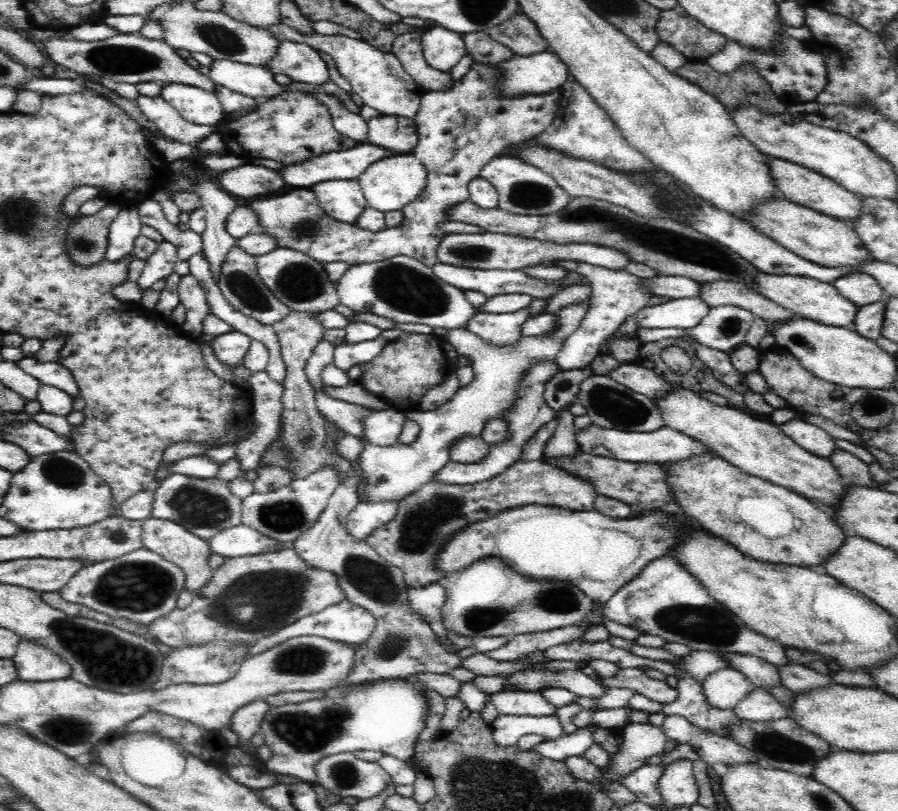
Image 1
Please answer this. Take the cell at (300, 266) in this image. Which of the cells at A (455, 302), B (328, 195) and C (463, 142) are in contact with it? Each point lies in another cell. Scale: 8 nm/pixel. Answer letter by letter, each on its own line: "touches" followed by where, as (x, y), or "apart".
A: touches (337, 292)
B: apart
C: touches (301, 252)

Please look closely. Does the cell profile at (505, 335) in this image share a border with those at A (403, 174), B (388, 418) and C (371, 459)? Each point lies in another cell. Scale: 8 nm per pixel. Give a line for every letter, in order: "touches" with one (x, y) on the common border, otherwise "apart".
A: apart
B: apart
C: touches (489, 342)

